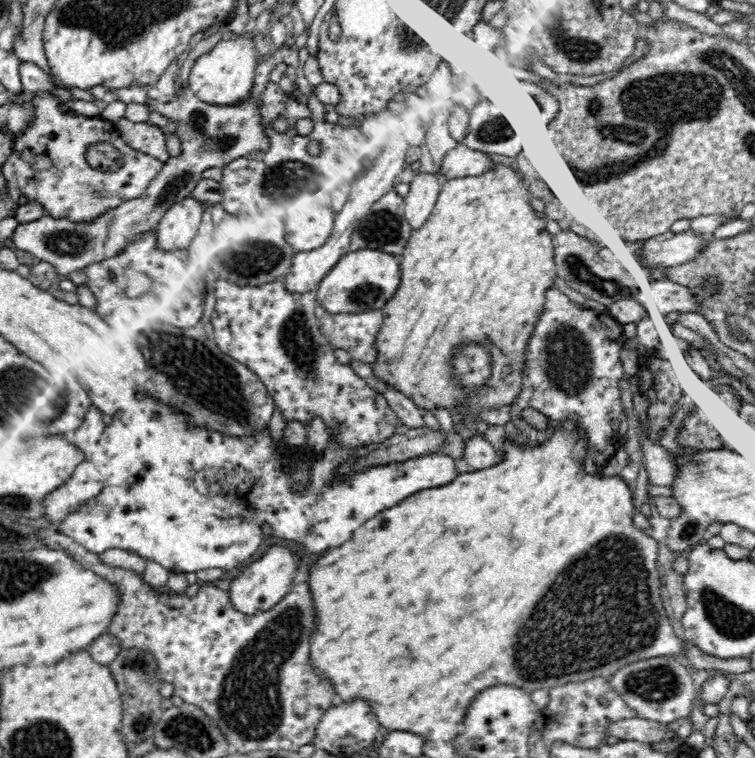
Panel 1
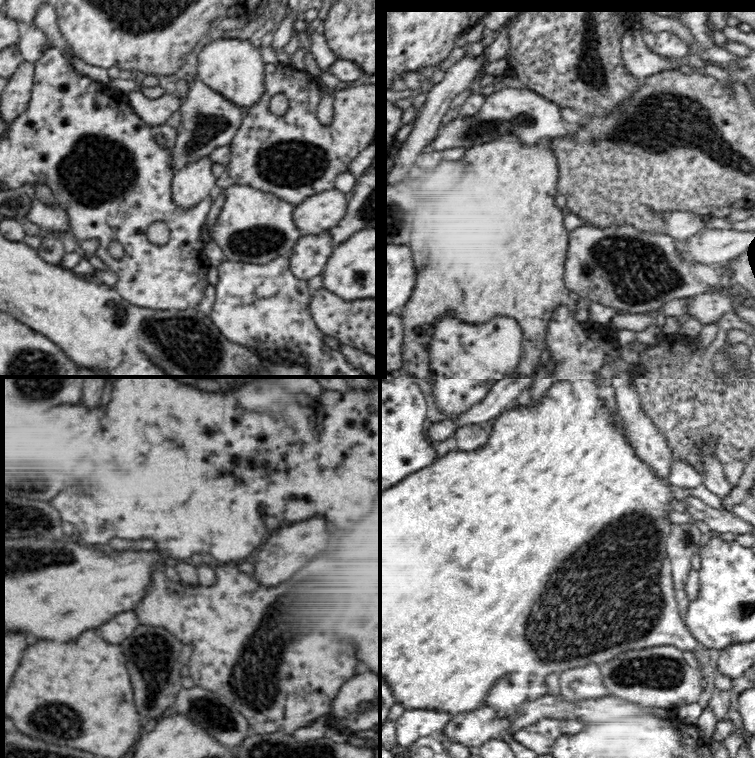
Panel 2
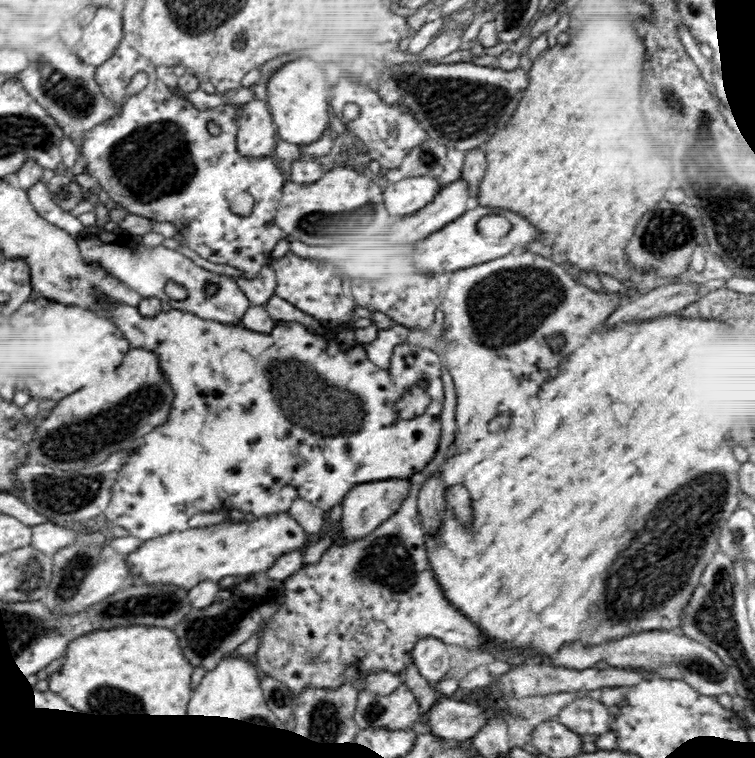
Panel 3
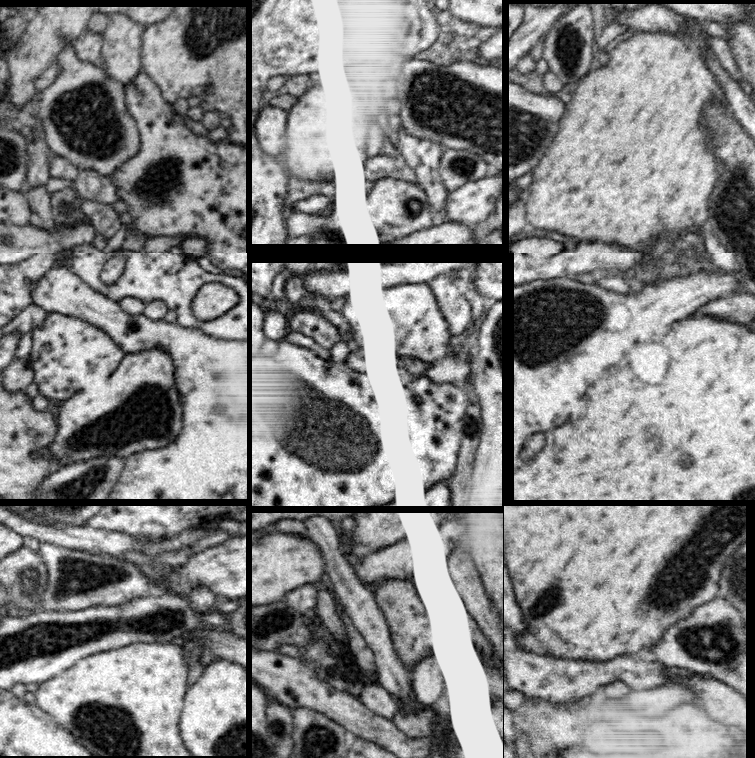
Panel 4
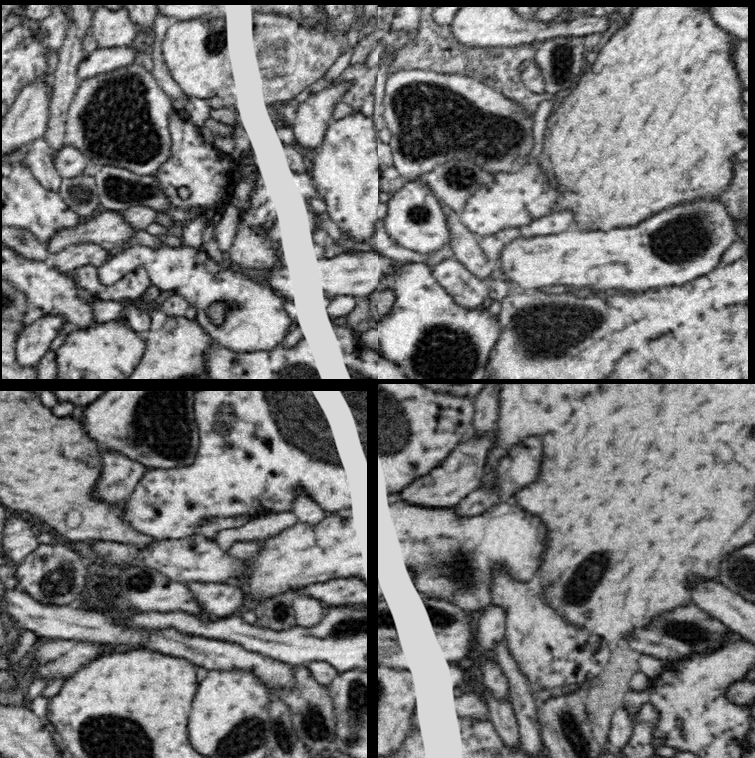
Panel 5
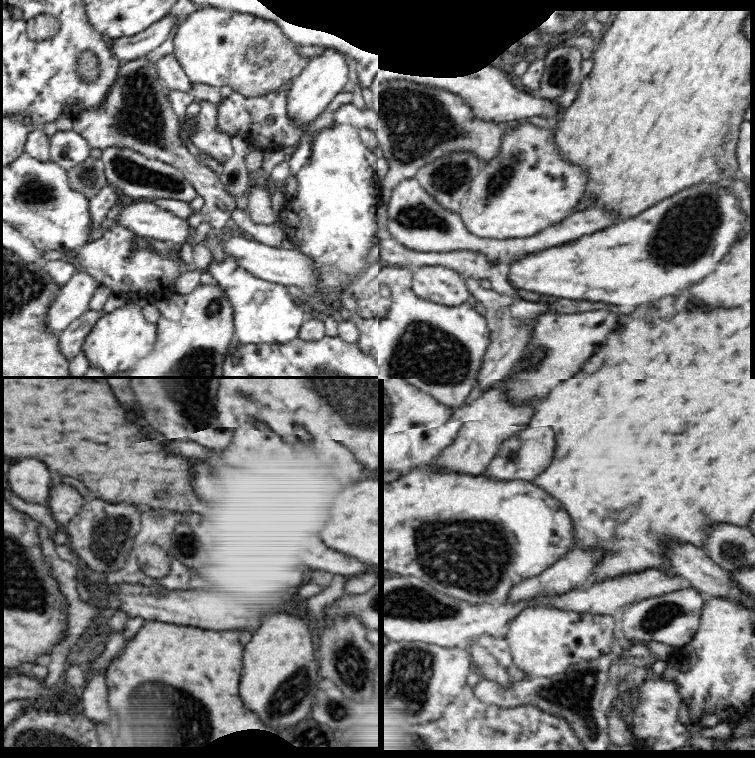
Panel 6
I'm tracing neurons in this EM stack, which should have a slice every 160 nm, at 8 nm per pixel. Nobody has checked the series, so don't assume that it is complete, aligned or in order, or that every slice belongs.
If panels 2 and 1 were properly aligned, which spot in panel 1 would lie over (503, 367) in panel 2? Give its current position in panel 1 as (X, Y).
(503, 363)

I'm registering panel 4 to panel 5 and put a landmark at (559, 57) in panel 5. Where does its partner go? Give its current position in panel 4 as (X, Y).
(580, 52)

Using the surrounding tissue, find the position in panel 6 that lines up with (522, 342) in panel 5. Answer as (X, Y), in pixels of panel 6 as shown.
(497, 352)

